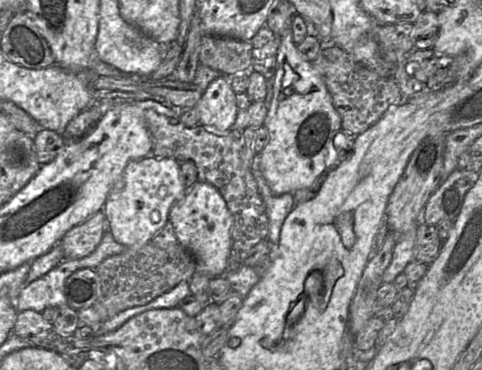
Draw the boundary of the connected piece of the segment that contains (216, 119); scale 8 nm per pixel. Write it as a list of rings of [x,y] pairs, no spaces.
[[[223,76],[209,84],[195,106],[199,123],[219,131],[233,128],[238,107],[236,94],[231,87],[231,77]]]

